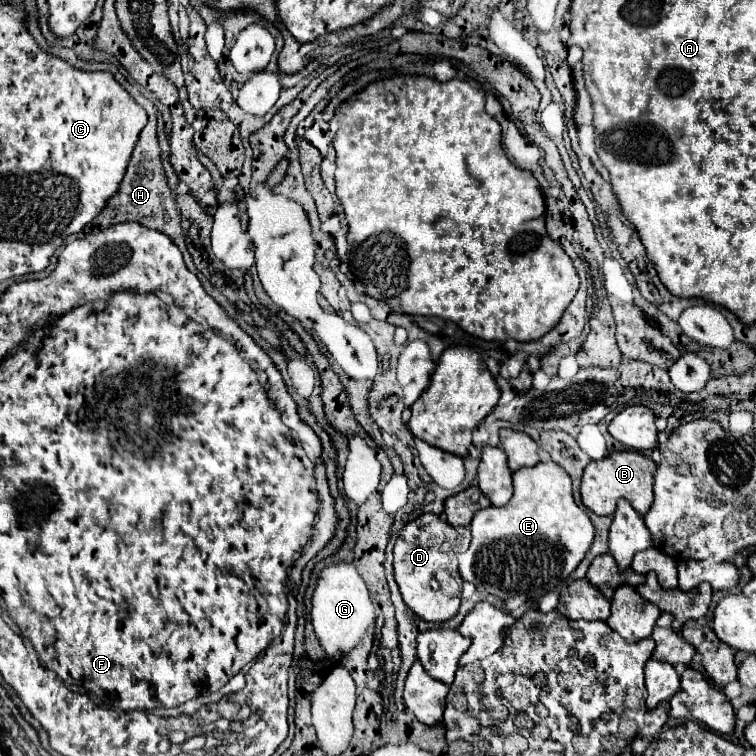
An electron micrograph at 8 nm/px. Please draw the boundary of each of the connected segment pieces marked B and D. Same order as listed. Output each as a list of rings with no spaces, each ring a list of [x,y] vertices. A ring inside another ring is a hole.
[[[636,450],[612,452],[606,458],[590,462],[584,468],[582,488],[580,488],[582,504],[588,510],[594,510],[594,514],[598,514],[598,516],[612,516],[616,510],[616,502],[620,498],[626,498],[632,502],[636,512],[640,512],[644,516],[650,510],[652,500],[654,500],[654,492],[652,492],[654,472],[656,472],[656,464]]]
[[[420,516],[410,520],[394,546],[394,578],[400,586],[404,604],[426,622],[444,622],[456,616],[460,606],[462,578],[458,572],[458,554],[470,544],[470,528],[450,526],[440,516]]]

